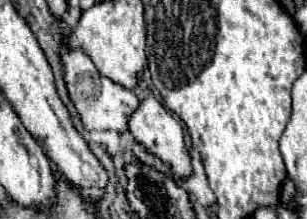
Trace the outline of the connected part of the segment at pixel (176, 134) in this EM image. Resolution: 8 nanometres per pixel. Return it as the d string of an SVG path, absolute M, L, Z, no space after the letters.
M153 94L147 100L141 100L139 110L135 110L135 114L131 116L129 132L135 136L137 142L141 142L149 150L149 154L153 154L157 160L161 160L173 172L173 176L177 180L185 182L193 176L193 164L191 164L189 152L183 142L183 128L181 128L179 120L161 102L155 100Z

